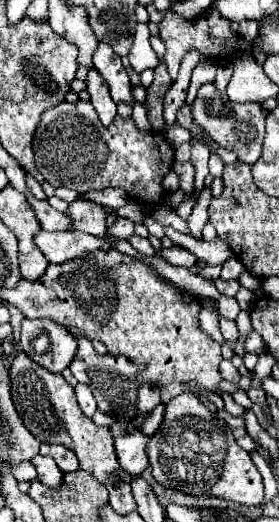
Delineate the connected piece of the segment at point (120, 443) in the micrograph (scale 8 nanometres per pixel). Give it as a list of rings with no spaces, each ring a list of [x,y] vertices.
[[[141,430],[119,436],[115,440],[115,454],[117,454],[119,466],[133,478],[137,478],[149,466],[145,444],[147,444],[147,436]]]

